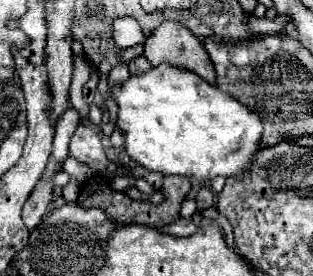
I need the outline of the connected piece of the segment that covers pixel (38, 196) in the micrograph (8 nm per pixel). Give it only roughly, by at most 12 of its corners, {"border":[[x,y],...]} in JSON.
{"border":[[57,170],[39,180],[23,206],[23,222],[33,230],[47,214],[53,188],[69,182]]}

